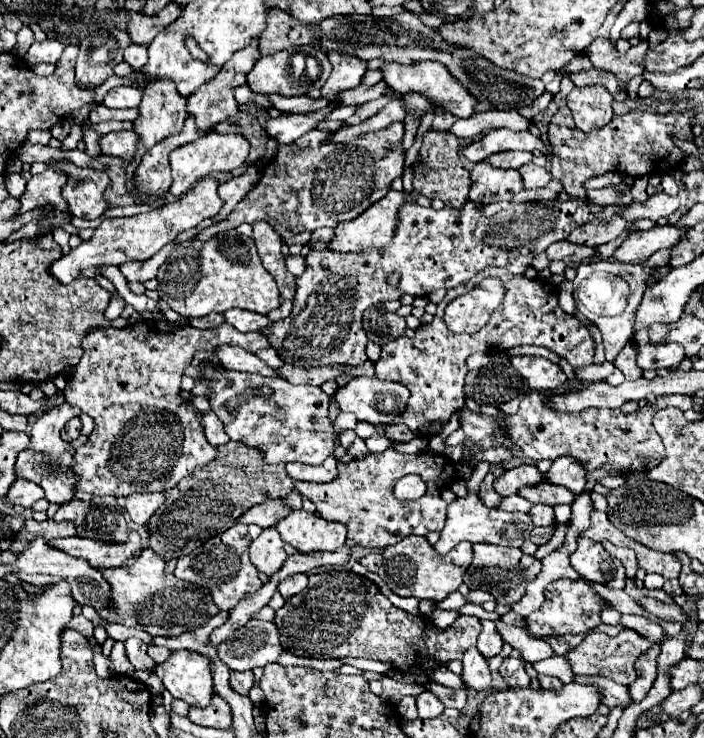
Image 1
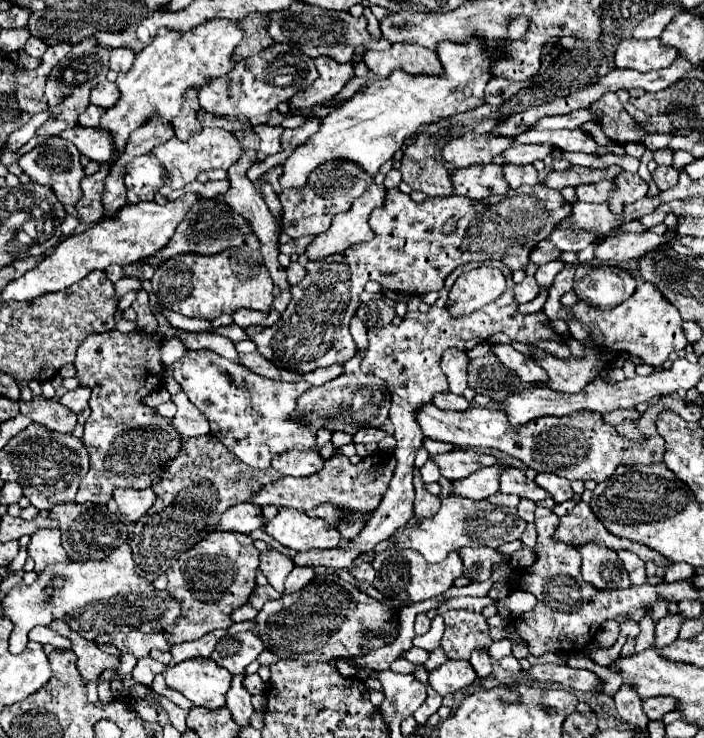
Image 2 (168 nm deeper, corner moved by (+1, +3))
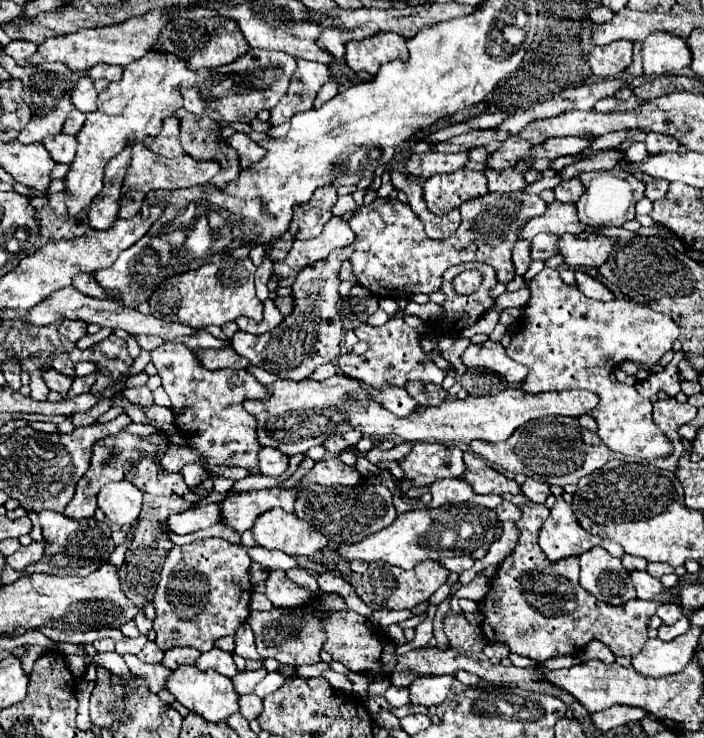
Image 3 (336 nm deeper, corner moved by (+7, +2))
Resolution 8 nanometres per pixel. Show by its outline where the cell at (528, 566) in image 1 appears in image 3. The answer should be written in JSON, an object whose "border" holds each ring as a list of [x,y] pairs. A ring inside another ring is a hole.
{"border":[[[464,554],[464,556],[450,556],[450,558],[440,560],[440,566],[444,566],[450,572],[456,572],[456,574],[462,574],[464,570],[472,568],[472,564],[474,564],[474,560],[468,554]]]}

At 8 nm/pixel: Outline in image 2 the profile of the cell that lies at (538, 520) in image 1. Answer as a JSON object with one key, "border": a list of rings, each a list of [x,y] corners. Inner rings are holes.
{"border":[[[520,499],[520,505],[518,505],[518,515],[520,519],[532,523],[534,521],[534,509],[536,509],[536,503],[530,501],[530,499]]]}

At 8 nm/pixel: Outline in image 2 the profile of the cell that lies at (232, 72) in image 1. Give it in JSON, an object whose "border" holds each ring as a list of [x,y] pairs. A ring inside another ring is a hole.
{"border":[[[192,87],[190,91],[186,91],[184,95],[184,105],[182,105],[182,111],[178,117],[174,117],[172,125],[174,125],[174,131],[176,131],[176,137],[186,141],[190,139],[194,133],[202,131],[202,125],[198,121],[198,111],[200,111],[200,103],[198,103],[198,93],[196,93],[196,87]]]}

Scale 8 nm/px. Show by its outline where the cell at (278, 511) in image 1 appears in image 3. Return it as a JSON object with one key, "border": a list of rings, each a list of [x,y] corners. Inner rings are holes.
{"border":[[[208,504],[200,508],[190,508],[182,514],[172,514],[168,518],[168,530],[174,534],[190,534],[220,522],[220,506]]]}

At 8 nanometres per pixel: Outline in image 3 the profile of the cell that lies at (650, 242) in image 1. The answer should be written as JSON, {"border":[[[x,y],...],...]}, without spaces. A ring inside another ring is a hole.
{"border":[[[582,232],[576,236],[560,236],[556,246],[558,254],[564,256],[564,264],[598,268],[600,264],[606,262],[608,254],[614,248],[614,242],[606,236]]]}

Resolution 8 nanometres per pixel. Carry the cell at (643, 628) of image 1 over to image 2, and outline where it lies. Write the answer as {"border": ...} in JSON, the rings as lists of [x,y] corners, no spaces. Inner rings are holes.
{"border":[[[666,615],[654,625],[654,649],[666,647],[676,641],[678,629],[682,625],[682,619],[678,615]]]}

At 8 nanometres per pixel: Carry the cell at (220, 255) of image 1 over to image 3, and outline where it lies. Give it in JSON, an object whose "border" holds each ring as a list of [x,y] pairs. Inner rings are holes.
{"border":[[[220,260],[216,264],[204,264],[198,270],[178,274],[162,282],[150,298],[150,312],[162,320],[178,322],[194,330],[206,326],[222,326],[234,322],[240,316],[248,316],[256,322],[262,320],[262,302],[254,294],[256,266],[246,260]]]}

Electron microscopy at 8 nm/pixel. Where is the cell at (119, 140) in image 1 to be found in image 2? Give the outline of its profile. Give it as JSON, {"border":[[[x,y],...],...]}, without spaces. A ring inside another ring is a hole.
{"border":[[[70,127],[60,133],[64,139],[72,141],[80,153],[98,163],[114,161],[114,141],[110,139],[110,131],[102,131],[102,127]]]}

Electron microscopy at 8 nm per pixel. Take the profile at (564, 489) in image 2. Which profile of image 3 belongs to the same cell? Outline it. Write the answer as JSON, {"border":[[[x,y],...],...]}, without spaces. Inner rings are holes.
{"border":[[[526,478],[526,482],[520,488],[522,488],[522,494],[532,502],[546,502],[546,498],[550,496],[550,486],[540,484],[540,482],[532,480],[532,478]]]}

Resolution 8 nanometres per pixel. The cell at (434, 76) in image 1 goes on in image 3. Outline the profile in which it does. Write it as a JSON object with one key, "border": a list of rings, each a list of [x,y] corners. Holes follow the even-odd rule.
{"border":[[[378,32],[376,36],[370,36],[370,38],[364,38],[364,40],[352,40],[346,44],[346,54],[344,54],[344,60],[346,64],[354,70],[354,72],[368,72],[368,74],[376,74],[378,68],[384,64],[384,62],[392,62],[396,58],[406,58],[408,56],[408,48],[406,48],[406,40],[402,36],[396,36],[392,32]]]}

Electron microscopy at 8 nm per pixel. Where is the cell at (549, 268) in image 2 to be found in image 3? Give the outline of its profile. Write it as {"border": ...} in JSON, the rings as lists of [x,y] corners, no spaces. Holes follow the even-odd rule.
{"border":[[[544,268],[530,282],[530,300],[524,306],[522,326],[518,328],[516,324],[516,334],[510,340],[506,354],[514,362],[520,362],[528,368],[528,376],[520,386],[526,394],[554,392],[564,388],[582,388],[596,393],[600,398],[600,404],[592,412],[588,412],[588,416],[596,420],[597,434],[612,452],[638,458],[668,458],[672,456],[674,448],[672,442],[666,438],[666,434],[660,432],[660,428],[652,420],[652,402],[640,396],[633,385],[611,381],[610,368],[614,368],[624,360],[640,362],[646,366],[658,364],[660,358],[668,350],[672,350],[678,332],[680,332],[678,326],[666,314],[652,312],[648,306],[634,304],[632,300],[610,300],[610,302],[590,300],[576,286],[564,284],[558,270]]]}

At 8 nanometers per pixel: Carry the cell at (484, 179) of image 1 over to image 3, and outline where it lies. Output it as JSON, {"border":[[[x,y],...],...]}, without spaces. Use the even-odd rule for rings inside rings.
{"border":[[[464,168],[448,176],[436,174],[430,180],[424,180],[424,202],[428,210],[436,216],[444,216],[446,210],[454,210],[462,202],[480,198],[486,192],[488,180],[484,178],[484,172]]]}

